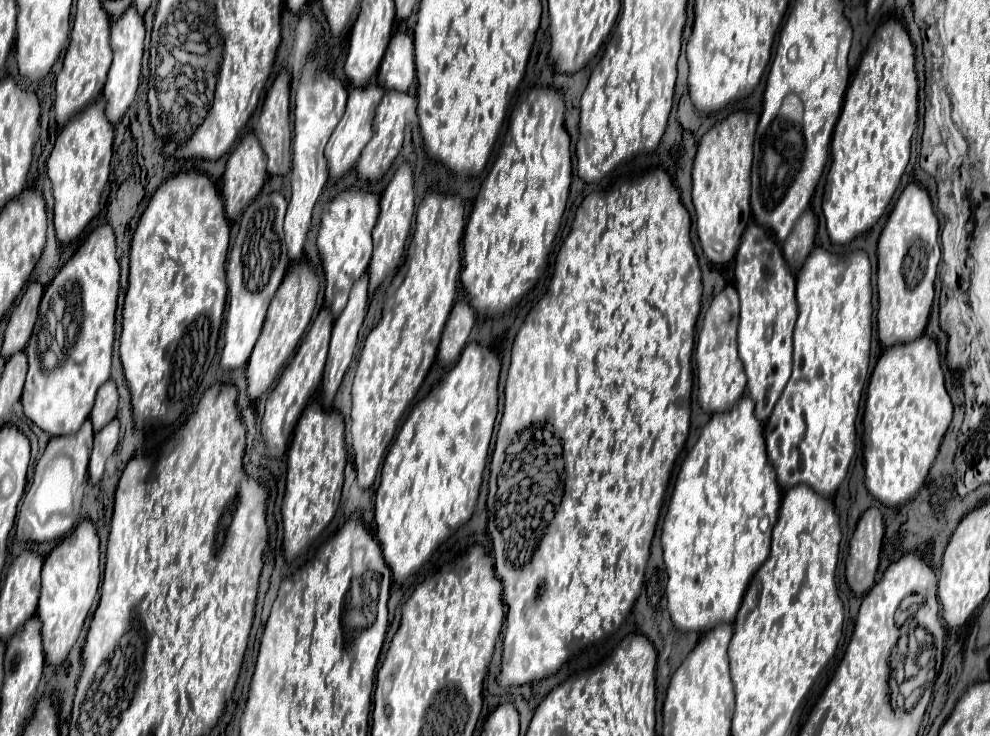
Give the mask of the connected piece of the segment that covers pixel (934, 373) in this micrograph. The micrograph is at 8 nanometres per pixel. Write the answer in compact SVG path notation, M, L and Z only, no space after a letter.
M923 335L907 345L889 347L877 361L867 387L863 413L865 487L887 507L913 499L933 465L951 423L953 403L945 391L937 343Z

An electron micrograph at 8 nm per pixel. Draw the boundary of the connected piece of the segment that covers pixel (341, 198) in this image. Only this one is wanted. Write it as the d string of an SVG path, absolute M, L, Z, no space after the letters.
M355 187L341 191L329 203L329 213L323 213L321 227L317 235L317 249L323 261L327 289L325 289L325 305L331 309L333 317L337 317L345 303L351 285L367 271L371 261L371 231L379 217L379 197L375 193L365 193Z

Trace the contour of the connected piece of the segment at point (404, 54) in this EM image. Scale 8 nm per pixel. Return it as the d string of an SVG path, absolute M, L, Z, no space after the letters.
M395 33L389 41L387 53L379 67L379 85L383 89L407 91L415 79L413 37L409 33Z

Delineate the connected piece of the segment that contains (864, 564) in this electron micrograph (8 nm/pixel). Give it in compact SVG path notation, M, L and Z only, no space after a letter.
M877 507L867 509L849 541L849 557L845 561L845 577L857 595L865 595L873 583L879 565L879 551L883 539L883 517Z

